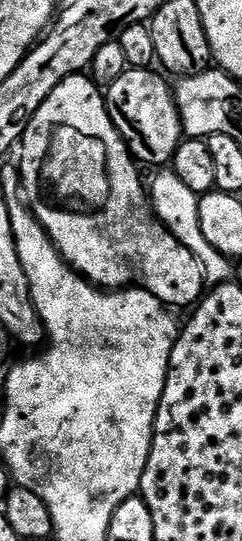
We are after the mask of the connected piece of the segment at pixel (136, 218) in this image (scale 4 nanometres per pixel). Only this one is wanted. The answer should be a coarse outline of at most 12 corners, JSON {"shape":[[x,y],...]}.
{"shape":[[90,75],[28,122],[22,195],[80,276],[172,309],[203,263]]}

